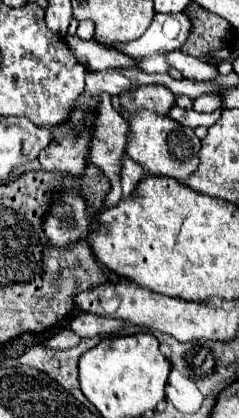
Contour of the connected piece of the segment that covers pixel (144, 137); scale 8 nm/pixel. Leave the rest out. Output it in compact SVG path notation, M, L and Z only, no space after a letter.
M120 107L120 115L128 123L128 143L126 153L142 165L150 175L166 175L174 179L186 179L198 167L200 139L190 127L172 121L168 115L156 115L152 111L126 111Z

